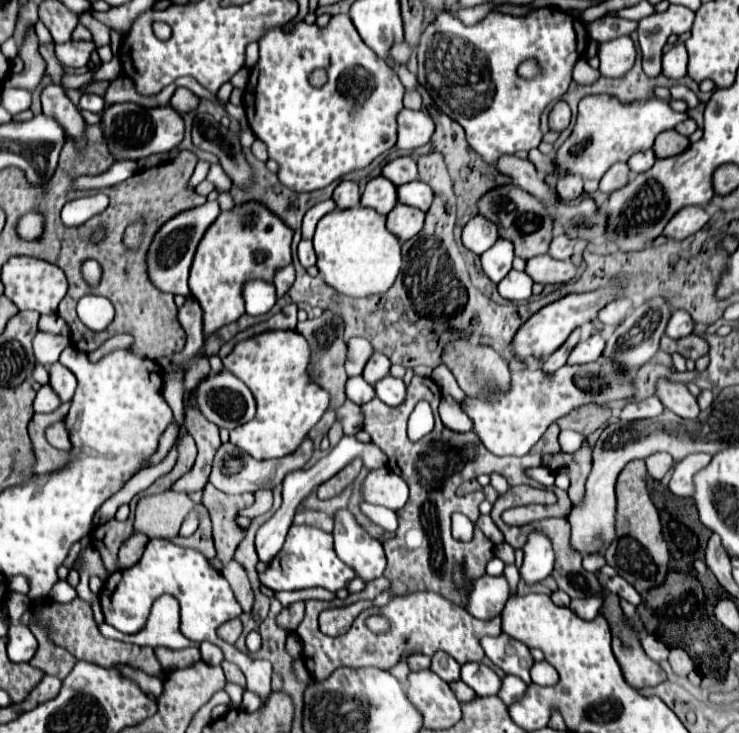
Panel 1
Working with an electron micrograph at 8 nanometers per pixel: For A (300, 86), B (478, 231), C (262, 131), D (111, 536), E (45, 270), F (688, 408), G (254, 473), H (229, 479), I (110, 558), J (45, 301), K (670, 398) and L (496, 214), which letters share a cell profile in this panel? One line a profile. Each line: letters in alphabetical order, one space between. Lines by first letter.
A C
B
D I
E J
F K
G H
L

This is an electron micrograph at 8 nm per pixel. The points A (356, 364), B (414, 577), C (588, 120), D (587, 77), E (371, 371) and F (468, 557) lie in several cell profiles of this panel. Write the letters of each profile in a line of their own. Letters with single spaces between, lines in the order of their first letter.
A
B F
C
D
E

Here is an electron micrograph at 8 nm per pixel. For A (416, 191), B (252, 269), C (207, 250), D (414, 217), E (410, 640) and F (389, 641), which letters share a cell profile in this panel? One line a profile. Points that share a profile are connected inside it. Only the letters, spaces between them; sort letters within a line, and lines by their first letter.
A
B C
D
E F

